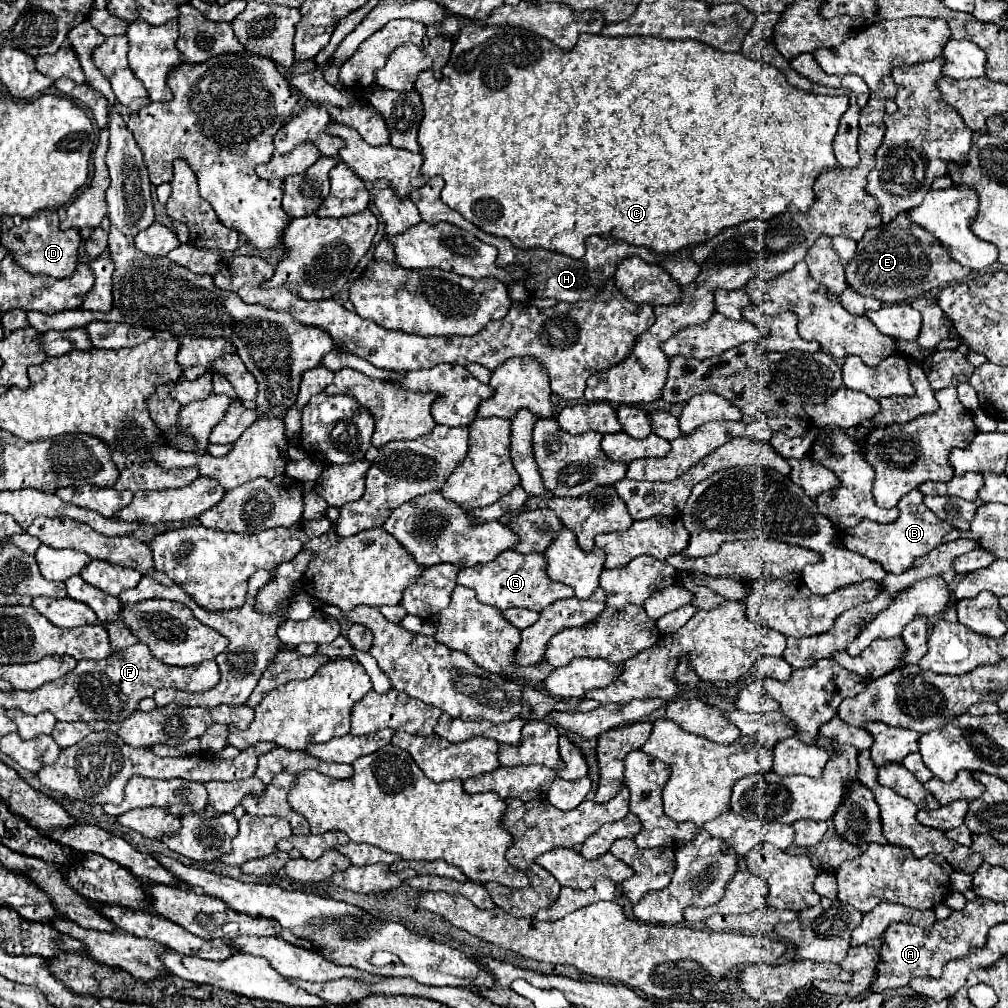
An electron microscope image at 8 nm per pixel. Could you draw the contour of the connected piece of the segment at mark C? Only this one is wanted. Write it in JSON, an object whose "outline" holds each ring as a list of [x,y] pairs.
{"outline":[[[463,23],[461,25],[461,35],[457,37],[457,43],[453,43],[453,51],[451,51],[451,57],[447,61],[447,77],[443,79],[435,79],[431,71],[423,71],[415,83],[415,89],[419,91],[421,99],[423,99],[423,107],[425,107],[425,115],[423,115],[423,121],[421,121],[421,127],[419,127],[419,145],[421,145],[421,155],[423,155],[423,165],[421,165],[421,173],[423,177],[435,177],[435,175],[441,175],[445,179],[445,187],[441,191],[441,199],[447,207],[455,209],[457,213],[461,213],[467,221],[471,221],[473,225],[477,225],[479,229],[483,229],[485,233],[491,233],[491,235],[497,235],[497,237],[505,237],[509,239],[515,247],[519,249],[529,249],[529,247],[543,247],[543,249],[549,249],[549,251],[555,251],[555,253],[563,253],[563,255],[569,255],[573,259],[581,259],[585,255],[585,239],[589,235],[613,235],[615,239],[623,239],[631,245],[643,245],[643,247],[649,247],[657,253],[675,253],[683,247],[689,247],[689,245],[697,245],[697,243],[705,243],[709,239],[713,239],[717,233],[721,233],[723,229],[727,227],[733,227],[733,225],[739,225],[743,221],[749,221],[749,219],[761,219],[761,221],[769,221],[781,213],[787,211],[789,205],[795,205],[801,213],[807,211],[815,199],[815,193],[813,193],[813,183],[815,179],[821,175],[823,169],[835,169],[837,167],[837,161],[833,157],[833,147],[831,147],[831,141],[837,133],[837,125],[839,125],[839,119],[841,115],[847,111],[849,107],[849,97],[845,95],[837,95],[837,97],[825,97],[825,95],[815,95],[815,93],[807,93],[807,91],[799,91],[795,89],[793,85],[787,83],[787,79],[783,77],[783,73],[779,69],[775,69],[773,65],[767,65],[767,63],[761,63],[761,61],[755,61],[755,59],[747,59],[743,57],[741,53],[723,53],[723,51],[717,51],[705,43],[699,43],[699,41],[669,41],[669,39],[655,39],[655,37],[603,37],[603,35],[581,35],[577,45],[571,49],[571,51],[561,51],[559,47],[555,47],[549,39],[545,37],[539,37],[527,29],[521,29],[521,27],[509,27],[509,25],[487,25],[487,27],[479,27],[477,23]]]}

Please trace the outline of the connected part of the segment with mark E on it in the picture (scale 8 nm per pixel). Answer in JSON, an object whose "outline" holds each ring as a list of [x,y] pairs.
{"outline":[[[899,213],[887,225],[865,233],[865,237],[857,243],[855,257],[847,263],[845,275],[847,283],[863,295],[871,295],[881,303],[905,303],[931,289],[961,283],[971,275],[971,269],[959,265],[959,261],[955,261],[927,229],[921,229],[917,223],[909,221],[907,213]]]}

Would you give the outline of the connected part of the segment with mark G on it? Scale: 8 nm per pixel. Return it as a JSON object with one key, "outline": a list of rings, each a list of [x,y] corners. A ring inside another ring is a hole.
{"outline":[[[507,551],[501,553],[495,561],[485,563],[485,565],[475,565],[471,569],[461,569],[457,583],[463,587],[469,587],[477,593],[477,599],[485,605],[493,605],[501,611],[509,607],[521,607],[521,609],[533,609],[533,611],[543,611],[547,605],[551,605],[557,599],[567,599],[573,597],[573,589],[555,583],[547,575],[547,559],[541,553],[517,553],[517,551]]]}

